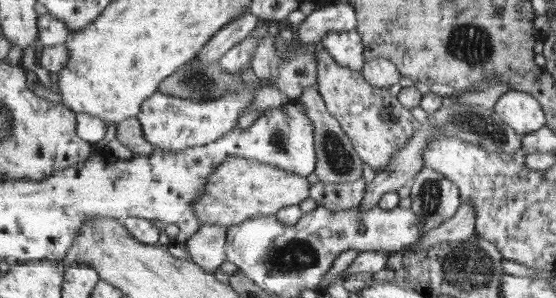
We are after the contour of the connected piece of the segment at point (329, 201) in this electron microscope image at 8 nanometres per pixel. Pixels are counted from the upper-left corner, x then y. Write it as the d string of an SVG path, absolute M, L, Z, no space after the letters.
M363 176L349 183L323 183L319 180L310 186L310 198L332 212L342 212L358 208L366 195L366 189L368 183Z

